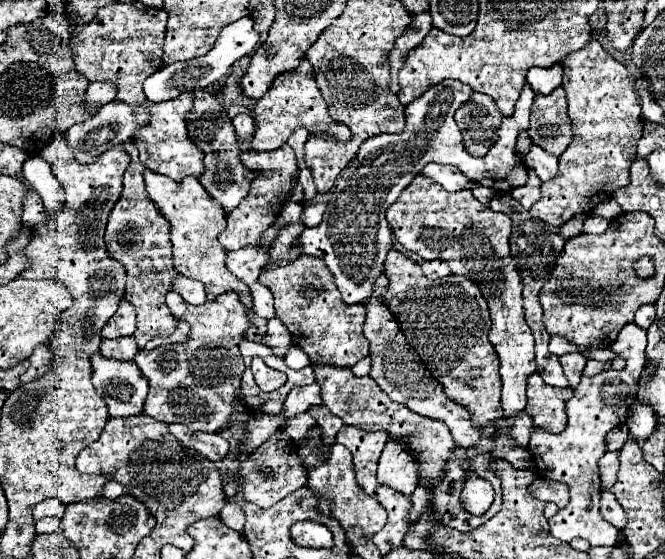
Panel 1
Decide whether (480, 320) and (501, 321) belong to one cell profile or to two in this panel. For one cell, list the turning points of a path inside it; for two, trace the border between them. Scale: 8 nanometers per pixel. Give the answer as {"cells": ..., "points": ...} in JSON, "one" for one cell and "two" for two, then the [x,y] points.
{"cells":"two","points":[[452,274],[469,277],[472,281],[475,281],[484,299],[487,301],[492,320],[489,340],[498,354],[501,376]]}

